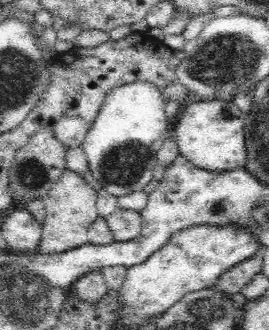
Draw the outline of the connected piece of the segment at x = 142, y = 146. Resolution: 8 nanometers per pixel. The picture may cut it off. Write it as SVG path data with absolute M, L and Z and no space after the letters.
M143 81L119 86L105 98L103 107L81 146L87 156L89 171L99 181L102 190L118 198L141 191L151 182L157 162L156 154L166 138L172 135L166 122L166 105L163 92L155 85Z

